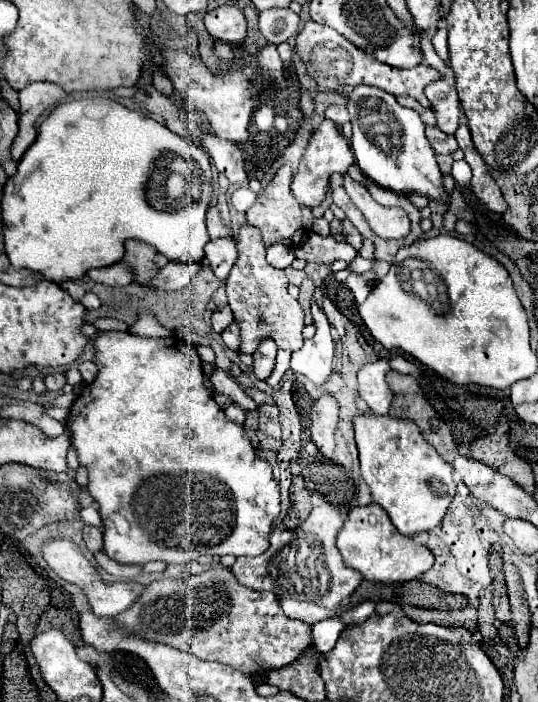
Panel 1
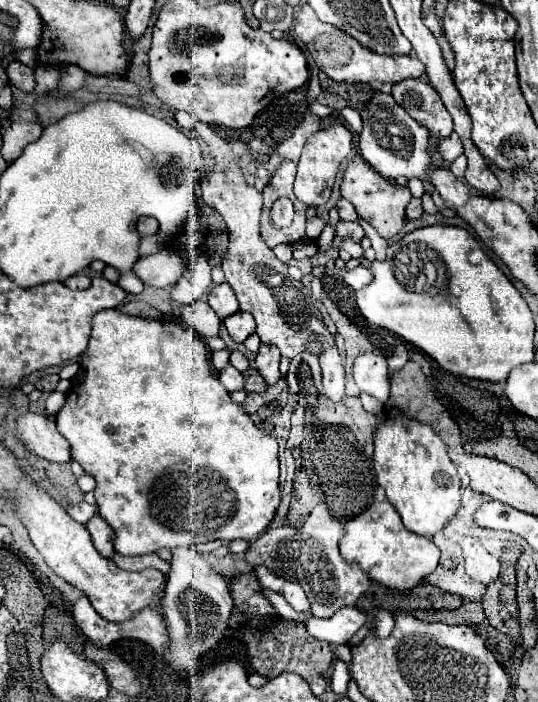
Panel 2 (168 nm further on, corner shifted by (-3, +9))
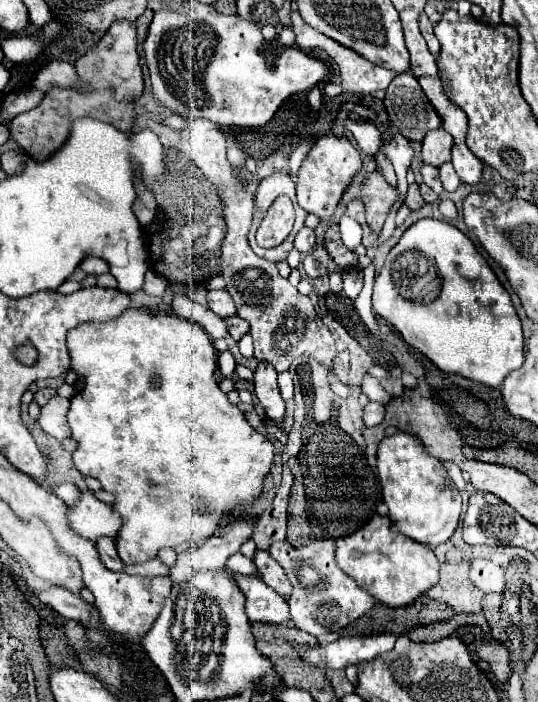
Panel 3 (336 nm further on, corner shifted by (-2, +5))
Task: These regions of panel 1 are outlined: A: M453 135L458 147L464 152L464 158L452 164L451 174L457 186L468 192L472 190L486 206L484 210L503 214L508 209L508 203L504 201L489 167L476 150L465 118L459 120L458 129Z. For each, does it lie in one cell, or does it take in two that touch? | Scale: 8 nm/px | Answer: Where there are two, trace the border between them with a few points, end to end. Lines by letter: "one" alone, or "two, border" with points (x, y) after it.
A: two, border (463, 158), (470, 169), (467, 189)

